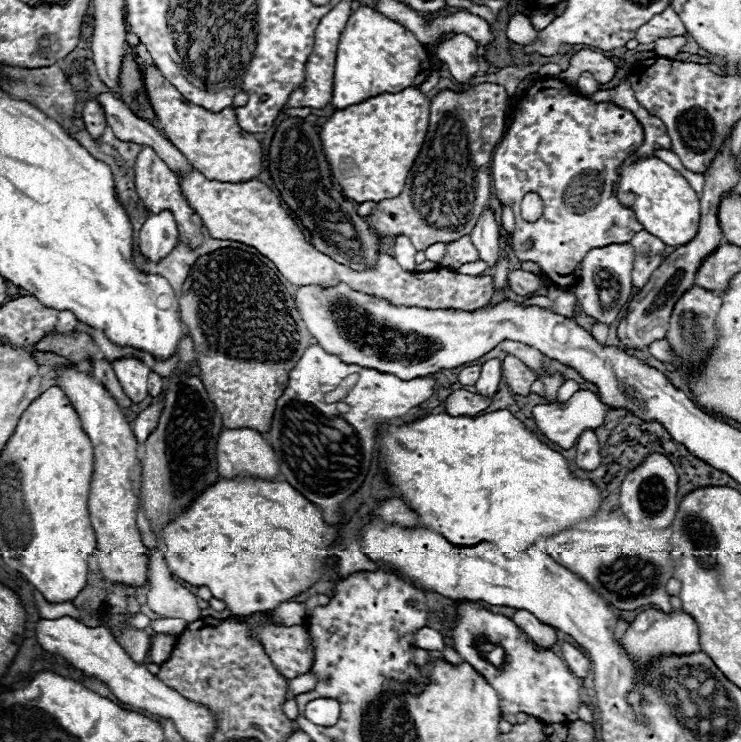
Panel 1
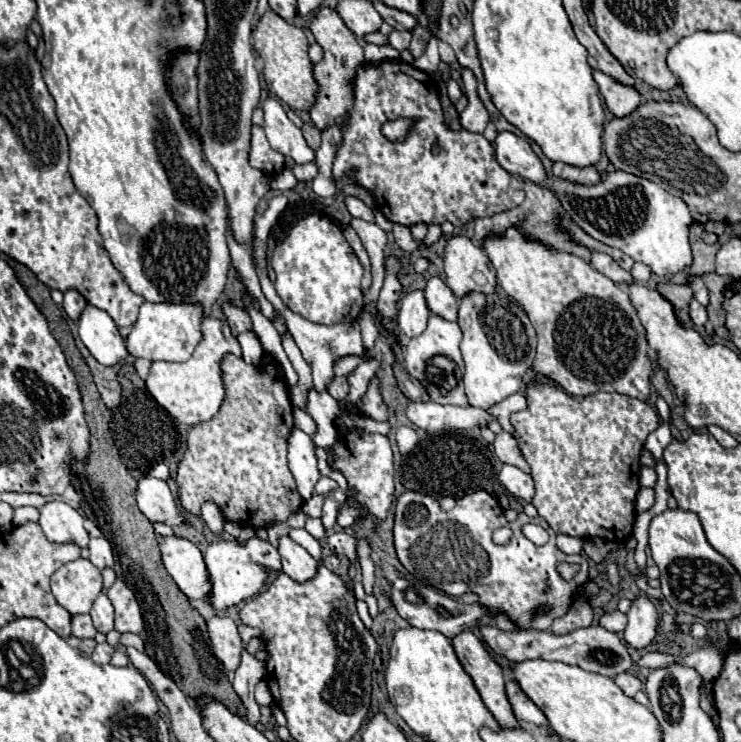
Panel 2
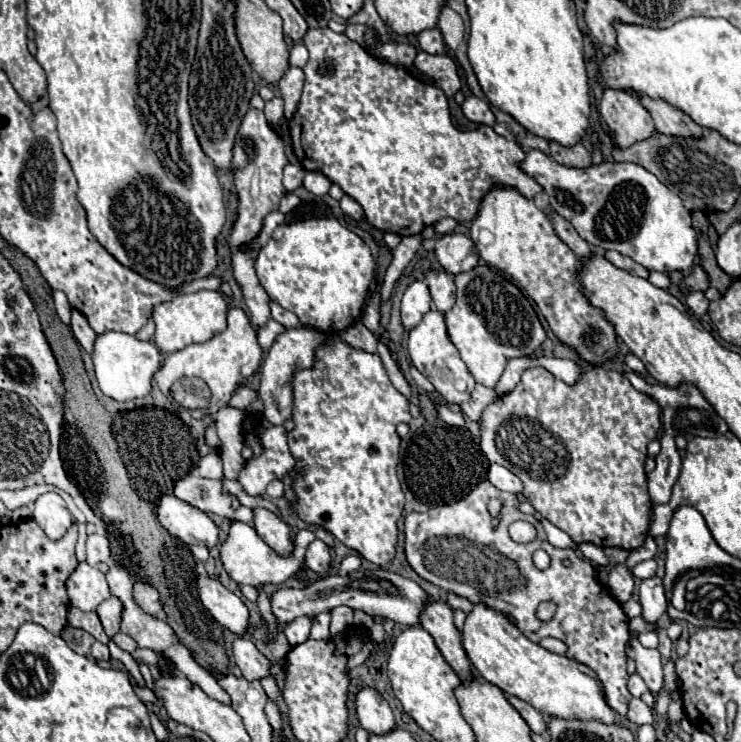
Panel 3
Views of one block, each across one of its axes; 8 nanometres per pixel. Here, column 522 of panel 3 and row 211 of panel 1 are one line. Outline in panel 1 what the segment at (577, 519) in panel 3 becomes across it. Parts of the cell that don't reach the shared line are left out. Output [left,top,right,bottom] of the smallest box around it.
[368,84,512,250]

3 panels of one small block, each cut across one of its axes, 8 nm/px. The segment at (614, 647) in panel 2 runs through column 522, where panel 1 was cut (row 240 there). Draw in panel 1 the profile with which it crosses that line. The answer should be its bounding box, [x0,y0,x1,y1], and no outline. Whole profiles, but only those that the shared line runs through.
[630,230,666,288]

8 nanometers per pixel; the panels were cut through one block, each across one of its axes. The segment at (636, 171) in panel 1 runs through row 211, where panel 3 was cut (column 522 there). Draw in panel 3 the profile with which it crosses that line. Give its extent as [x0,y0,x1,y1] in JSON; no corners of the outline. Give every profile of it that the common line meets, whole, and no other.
[462,602,620,724]

